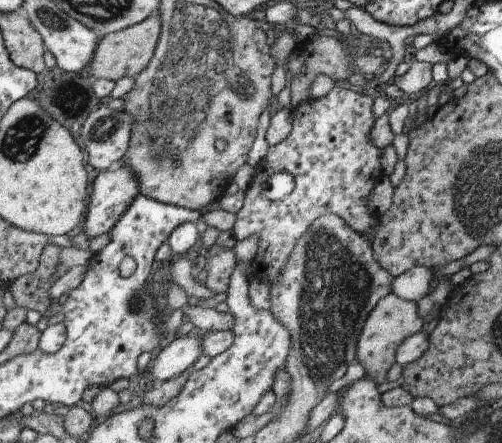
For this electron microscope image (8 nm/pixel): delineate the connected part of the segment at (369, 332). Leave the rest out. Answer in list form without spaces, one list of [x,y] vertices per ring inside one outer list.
[[[388,293],[375,304],[357,342],[357,362],[364,365],[366,374],[374,383],[388,382],[386,373],[395,363],[397,348],[407,336],[420,332],[422,325],[423,320],[418,315],[416,301],[407,301],[394,293]]]

